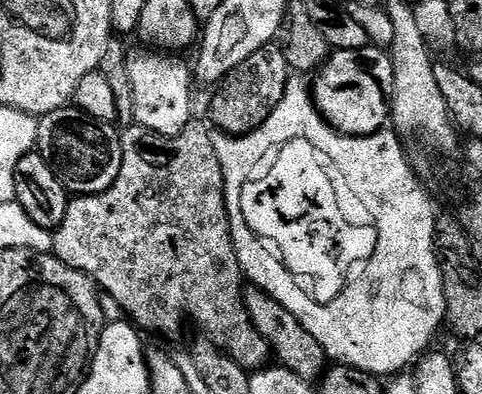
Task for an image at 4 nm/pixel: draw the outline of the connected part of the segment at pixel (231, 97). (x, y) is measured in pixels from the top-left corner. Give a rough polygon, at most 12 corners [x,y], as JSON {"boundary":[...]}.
{"boundary":[[268,43],[216,84],[212,126],[261,130],[283,101],[287,64]]}

